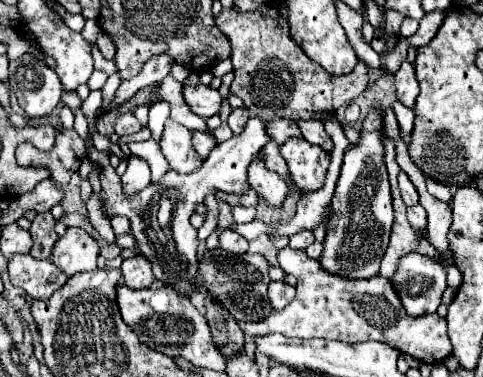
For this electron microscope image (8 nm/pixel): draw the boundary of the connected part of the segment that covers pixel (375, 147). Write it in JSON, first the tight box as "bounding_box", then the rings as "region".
{"bounding_box":[320,111,394,279],"region":[[[372,111],[364,119],[360,141],[344,155],[326,223],[324,251],[320,255],[320,265],[330,275],[346,279],[370,279],[378,275],[394,219],[388,173],[382,159],[382,139],[382,111]]]}

